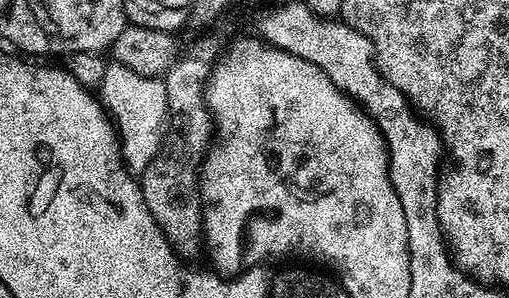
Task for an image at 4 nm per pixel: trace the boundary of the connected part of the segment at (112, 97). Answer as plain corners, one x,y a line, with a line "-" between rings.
111,63
105,69
100,85
100,99
110,117
114,127
118,129
118,142
122,146
122,158
131,173
145,173
146,167
163,151
162,135
166,132
166,120
168,121
169,104
166,101
165,86
163,81
151,76
142,76
134,73
122,64

